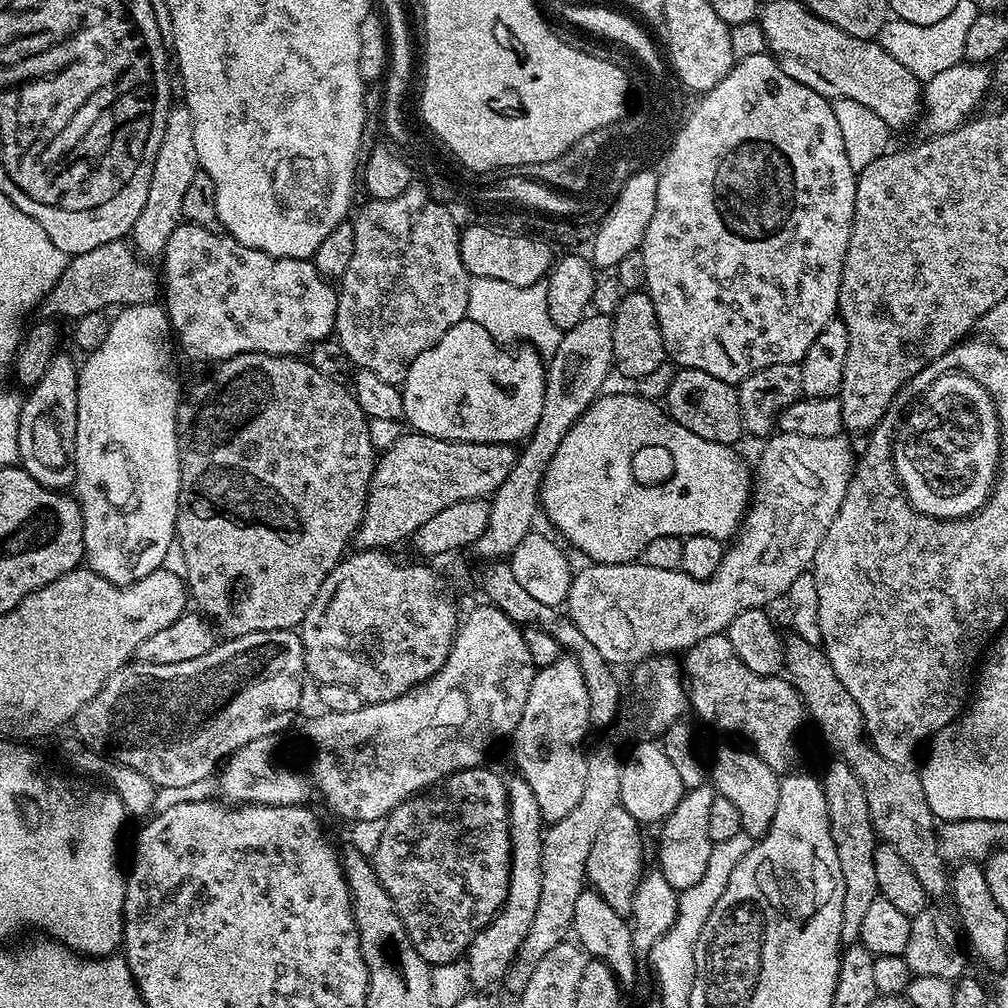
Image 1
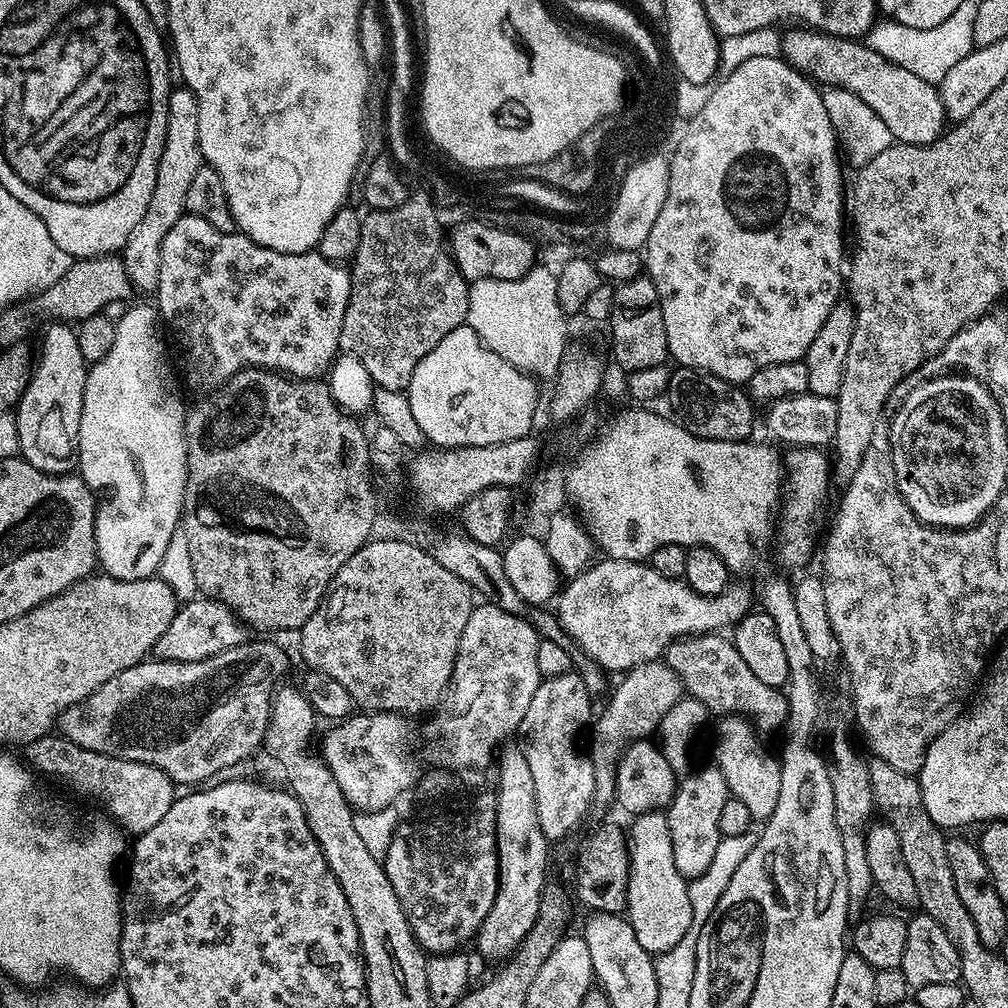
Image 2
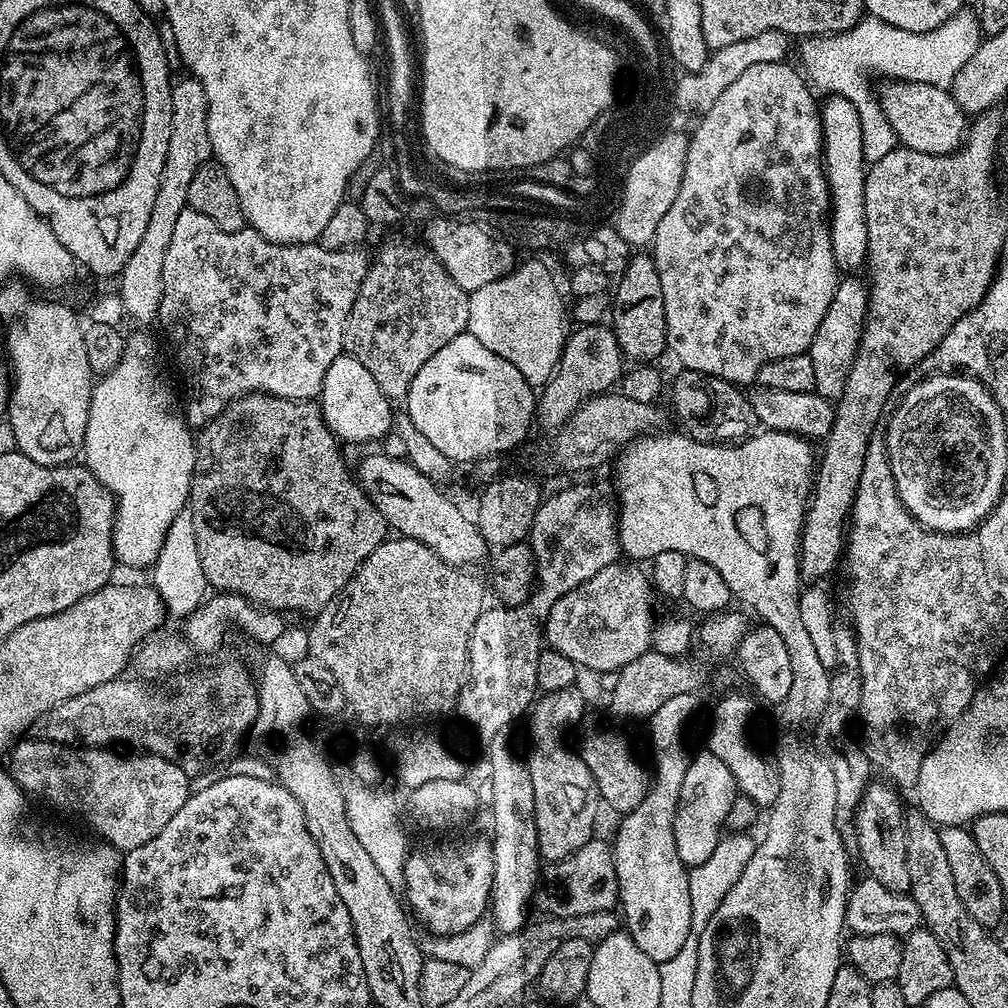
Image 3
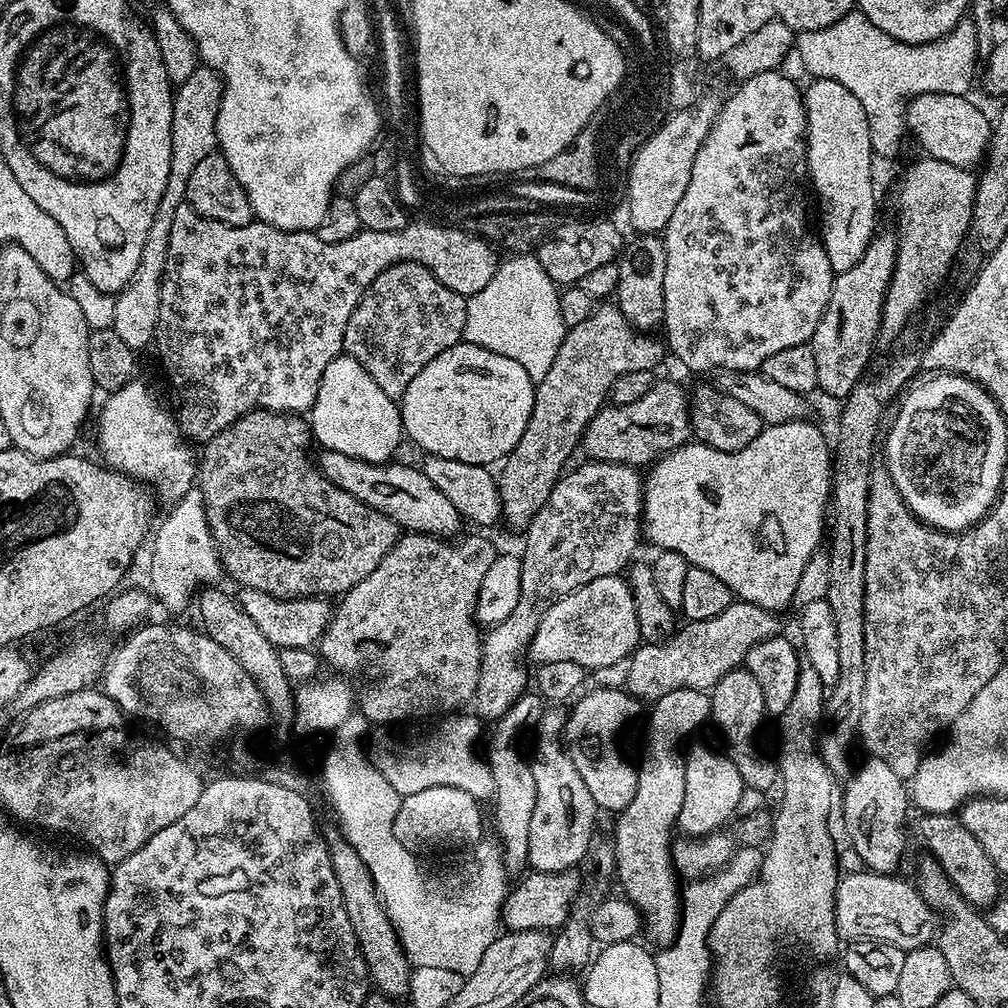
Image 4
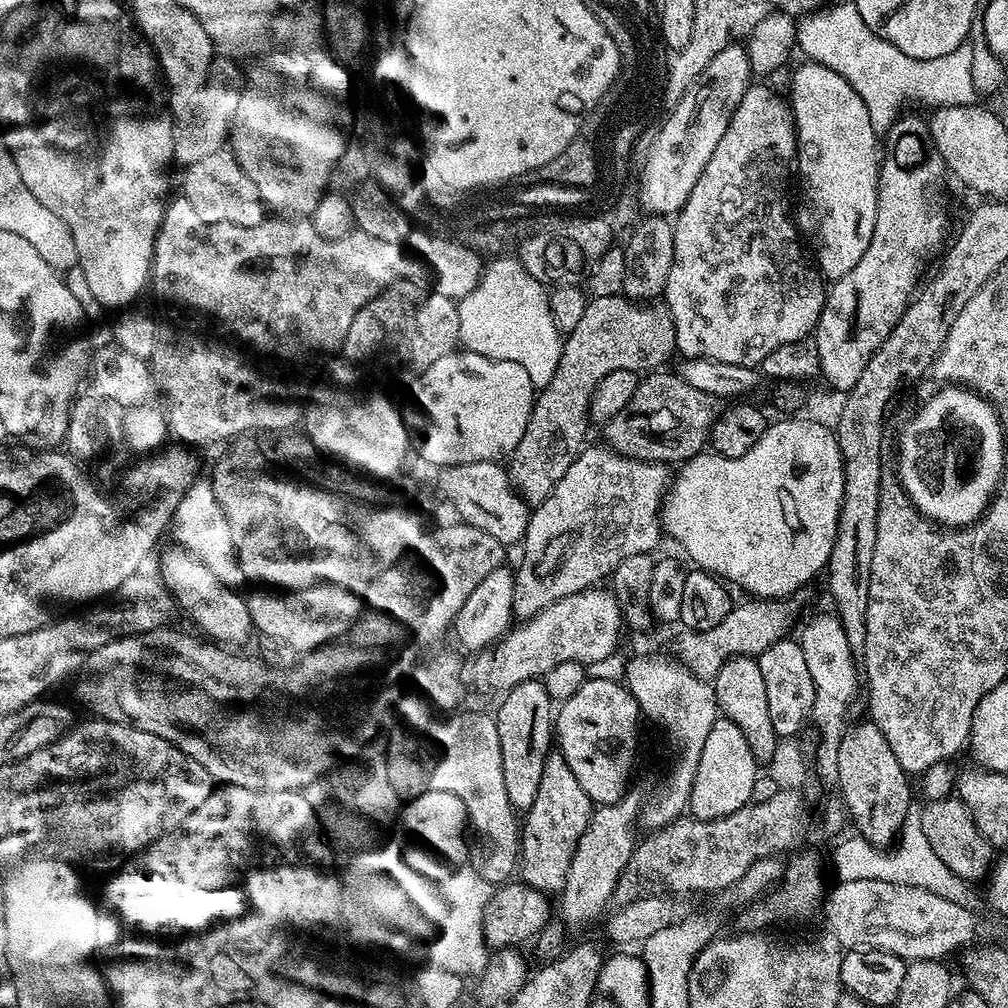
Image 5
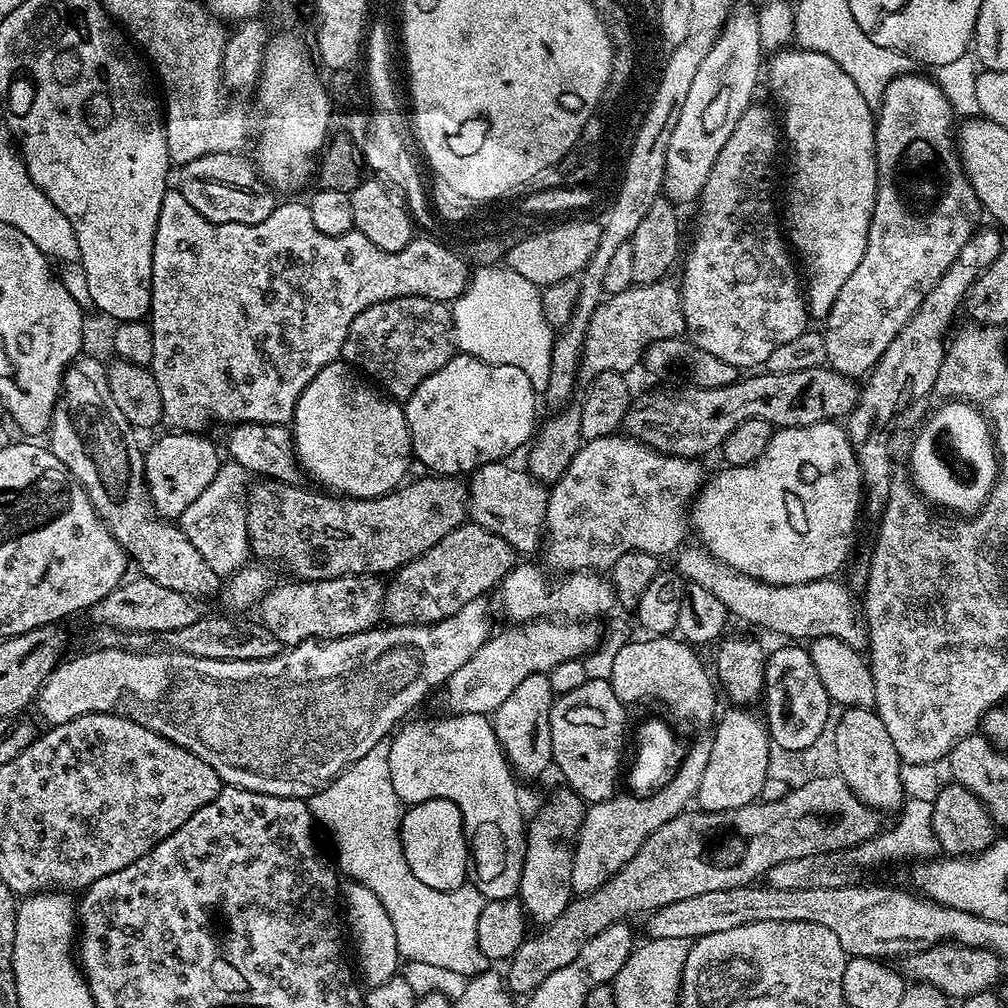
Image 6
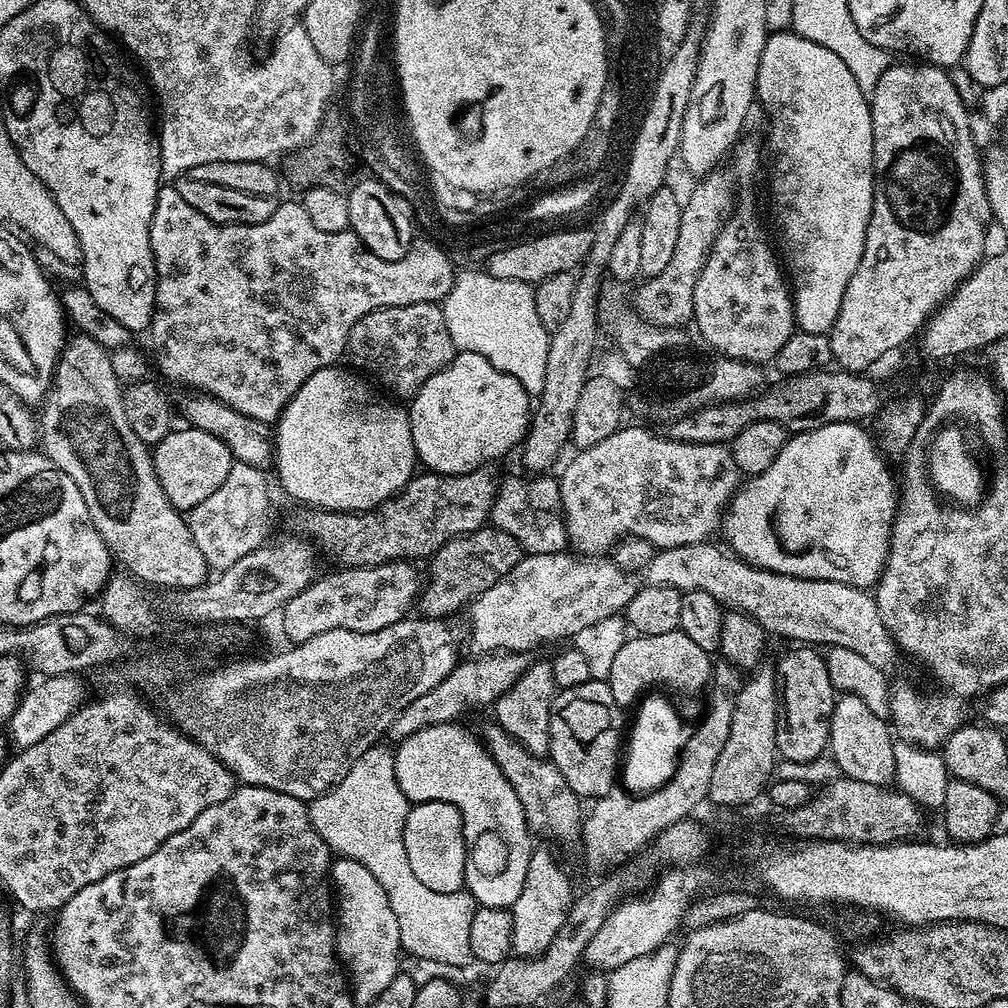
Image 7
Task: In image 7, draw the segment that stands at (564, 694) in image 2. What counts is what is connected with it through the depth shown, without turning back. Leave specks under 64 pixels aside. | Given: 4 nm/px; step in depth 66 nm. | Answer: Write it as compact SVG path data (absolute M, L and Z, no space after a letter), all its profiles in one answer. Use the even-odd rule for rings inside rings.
M533 851L530 866L526 866L526 882L522 882L522 894L513 902L512 913L512 952L517 957L541 956L554 942L554 934L562 930L566 914L574 899L572 880L564 873L564 868L548 852Z

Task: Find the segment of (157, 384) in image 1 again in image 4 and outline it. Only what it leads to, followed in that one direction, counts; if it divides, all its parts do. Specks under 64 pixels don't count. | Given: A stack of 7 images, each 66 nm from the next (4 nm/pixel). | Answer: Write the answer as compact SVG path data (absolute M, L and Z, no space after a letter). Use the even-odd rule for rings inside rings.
M139 378L129 380L108 398L100 412L103 463L113 472L123 473L145 486L151 486L155 495L165 500L165 505L175 504L198 480L198 460L188 449L189 441L180 430L177 417L173 413L171 416L156 401L155 394Z

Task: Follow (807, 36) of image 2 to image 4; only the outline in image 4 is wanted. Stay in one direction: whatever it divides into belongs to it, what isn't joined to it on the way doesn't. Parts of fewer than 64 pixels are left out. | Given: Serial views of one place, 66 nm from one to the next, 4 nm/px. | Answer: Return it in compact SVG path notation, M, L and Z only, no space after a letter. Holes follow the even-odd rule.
M922 93L921 96L914 96L907 101L904 111L904 123L907 131L912 134L913 138L925 148L927 155L933 160L950 162L950 166L959 168L975 169L975 164L985 159L992 143L993 121L988 120L988 116L976 104L971 104L967 95L959 96L958 94L944 93Z

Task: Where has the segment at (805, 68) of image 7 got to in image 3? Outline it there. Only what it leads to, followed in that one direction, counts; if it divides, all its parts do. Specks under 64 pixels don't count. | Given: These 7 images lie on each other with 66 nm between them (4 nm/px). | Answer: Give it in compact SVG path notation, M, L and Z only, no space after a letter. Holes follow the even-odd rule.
M829 95L823 101L820 117L824 120L824 173L828 175L828 192L832 195L830 223L832 226L832 245L834 262L837 269L844 274L852 274L855 268L863 269L868 259L868 239L866 238L866 206L864 205L864 173L866 161L862 148L862 125L858 110L854 104L840 96Z

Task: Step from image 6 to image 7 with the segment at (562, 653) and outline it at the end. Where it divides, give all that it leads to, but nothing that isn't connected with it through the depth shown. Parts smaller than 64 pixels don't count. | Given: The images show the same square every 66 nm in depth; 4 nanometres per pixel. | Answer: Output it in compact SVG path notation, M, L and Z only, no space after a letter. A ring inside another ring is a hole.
M497 652L495 654L480 654L476 660L461 659L442 682L434 690L426 690L422 698L414 698L410 706L406 706L394 718L390 729L393 741L404 740L418 730L426 730L426 726L435 724L451 724L460 718L463 712L471 708L480 708L483 704L495 705L497 698L506 692L518 680L530 663L529 657L522 652Z

